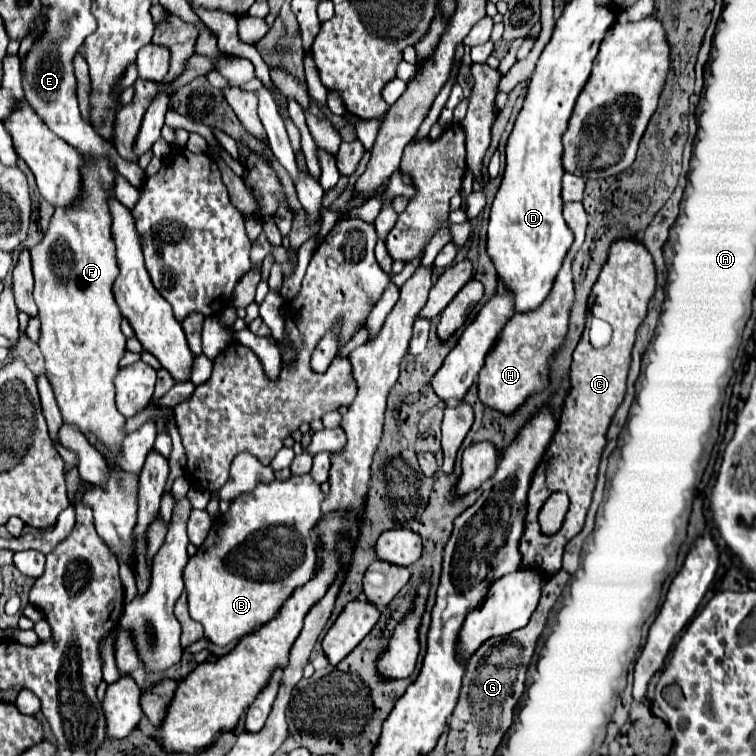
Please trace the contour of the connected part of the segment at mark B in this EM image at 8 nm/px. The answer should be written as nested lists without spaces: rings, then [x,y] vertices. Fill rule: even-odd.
[[[308,474],[290,476],[288,480],[258,484],[252,492],[240,494],[232,500],[228,514],[214,520],[208,538],[196,550],[196,554],[190,556],[182,574],[188,592],[190,614],[204,626],[204,638],[216,646],[226,646],[234,640],[240,640],[264,622],[272,620],[280,606],[290,598],[294,588],[306,584],[312,578],[316,552],[310,530],[322,516],[322,500],[324,494],[320,492],[320,486],[316,486]]]

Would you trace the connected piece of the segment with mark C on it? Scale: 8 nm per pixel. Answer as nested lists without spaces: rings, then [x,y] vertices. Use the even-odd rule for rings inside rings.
[[[634,236],[630,238],[618,238],[610,246],[610,254],[606,264],[600,270],[600,276],[590,292],[588,298],[588,318],[602,318],[608,324],[612,324],[614,334],[612,342],[606,348],[592,348],[588,338],[588,328],[584,330],[572,360],[570,370],[570,382],[572,390],[566,398],[566,404],[562,408],[558,430],[554,434],[552,444],[548,446],[528,492],[528,514],[526,514],[526,530],[524,530],[524,542],[520,542],[520,552],[524,554],[522,568],[528,564],[536,564],[538,570],[544,570],[544,576],[550,578],[560,570],[562,564],[562,552],[570,538],[574,538],[582,526],[586,512],[592,502],[592,492],[596,486],[596,474],[600,456],[606,444],[606,430],[612,422],[612,416],[626,394],[626,374],[630,368],[630,352],[634,344],[636,330],[640,322],[646,316],[646,308],[650,298],[656,290],[656,266],[646,246]],[[554,492],[566,492],[570,498],[570,510],[566,512],[566,518],[562,522],[562,528],[546,536],[540,532],[538,526],[538,514],[544,502]]]

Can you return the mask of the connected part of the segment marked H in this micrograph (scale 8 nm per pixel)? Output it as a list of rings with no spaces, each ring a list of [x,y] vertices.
[[[566,202],[564,204],[564,220],[568,228],[574,232],[576,240],[568,250],[564,264],[554,280],[554,286],[548,298],[536,308],[528,312],[516,312],[504,330],[500,332],[496,344],[486,356],[486,364],[478,376],[478,398],[484,406],[500,410],[504,414],[512,414],[530,394],[542,390],[546,386],[546,366],[548,358],[562,346],[562,340],[568,330],[568,312],[574,300],[574,286],[572,286],[572,272],[570,264],[584,242],[586,232],[586,210],[582,202]]]

